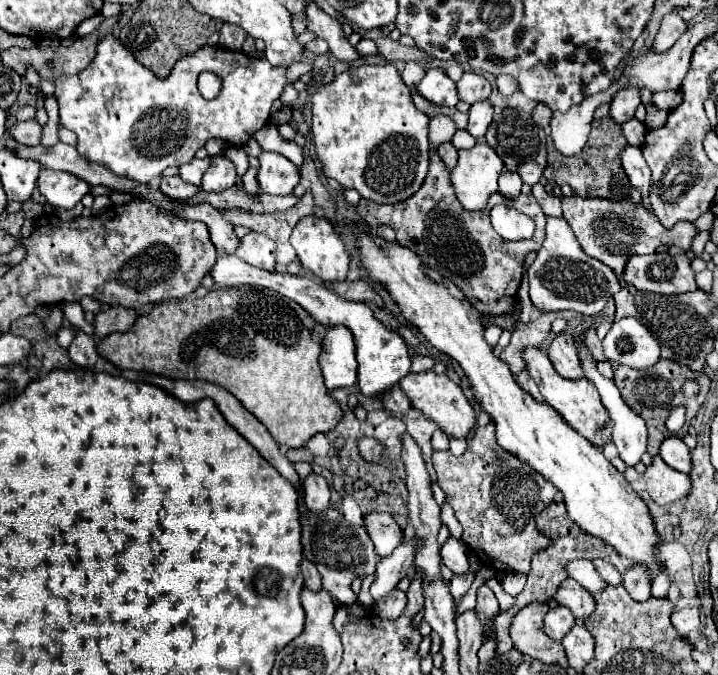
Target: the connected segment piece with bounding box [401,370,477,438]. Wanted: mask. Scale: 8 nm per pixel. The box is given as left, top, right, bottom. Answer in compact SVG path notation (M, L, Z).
M433 370L421 372L421 374L407 374L405 380L401 380L403 392L409 396L413 408L421 410L429 420L433 420L447 436L451 438L469 438L471 430L475 426L475 410L467 396L463 394L461 386L451 382L445 374L435 374Z

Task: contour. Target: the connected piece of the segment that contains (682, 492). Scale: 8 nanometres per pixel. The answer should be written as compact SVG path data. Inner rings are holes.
M653 456L653 464L645 470L647 492L659 506L673 504L691 492L691 478L683 472L669 468L659 456Z

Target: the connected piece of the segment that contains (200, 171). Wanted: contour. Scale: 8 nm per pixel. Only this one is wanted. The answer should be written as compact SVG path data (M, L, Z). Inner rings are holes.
M211 156L199 160L199 158L193 158L189 164L183 164L179 166L179 176L195 186L201 186L201 178L205 174L205 170L209 168L209 162L211 162Z

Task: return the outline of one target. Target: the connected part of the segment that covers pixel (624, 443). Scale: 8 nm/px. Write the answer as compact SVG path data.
M583 346L579 350L579 358L583 362L585 376L599 390L601 400L613 420L613 444L617 446L621 460L627 466L635 466L637 462L641 462L641 456L647 450L647 426L643 418L637 416L631 408L627 408L613 380L603 378L595 370L595 360L589 356L589 352Z

